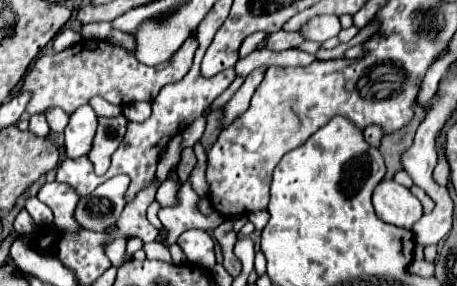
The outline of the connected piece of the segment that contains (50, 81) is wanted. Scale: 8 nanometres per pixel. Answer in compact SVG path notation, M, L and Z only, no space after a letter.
M191 35L179 47L179 53L175 53L175 57L167 61L167 65L157 67L139 63L133 51L127 51L125 47L113 45L105 39L83 39L61 53L47 51L35 61L31 73L25 77L21 85L21 89L33 93L25 111L27 115L35 115L43 113L47 107L57 105L65 109L65 113L73 113L77 107L85 105L95 95L119 107L129 105L133 101L153 101L163 85L179 81L179 77L183 77L189 71L197 45L197 37Z

